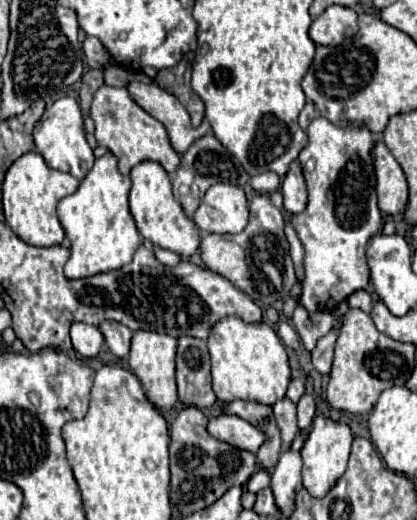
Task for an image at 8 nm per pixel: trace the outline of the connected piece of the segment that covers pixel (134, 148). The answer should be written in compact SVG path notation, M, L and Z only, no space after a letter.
M103 85L91 103L91 117L95 121L95 137L97 143L113 151L119 159L119 171L123 175L129 175L129 171L143 163L143 161L155 161L159 163L169 175L177 171L181 163L181 155L171 147L167 131L163 123L159 123L155 117L151 117L147 111L143 111L125 89L121 87L109 87Z

